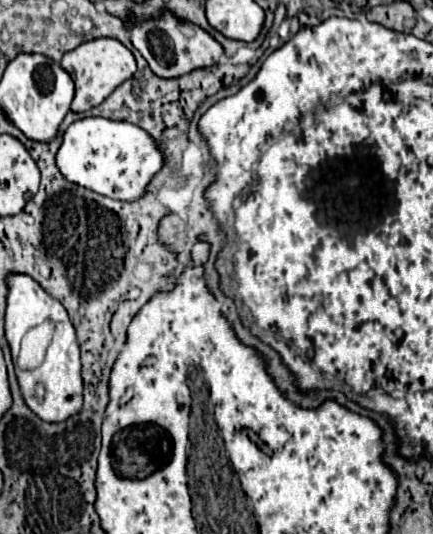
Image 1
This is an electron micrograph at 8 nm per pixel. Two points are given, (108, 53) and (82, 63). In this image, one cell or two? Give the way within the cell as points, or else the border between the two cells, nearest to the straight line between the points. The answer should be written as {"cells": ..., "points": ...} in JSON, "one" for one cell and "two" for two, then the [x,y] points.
{"cells":"one","points":[[95,57]]}

